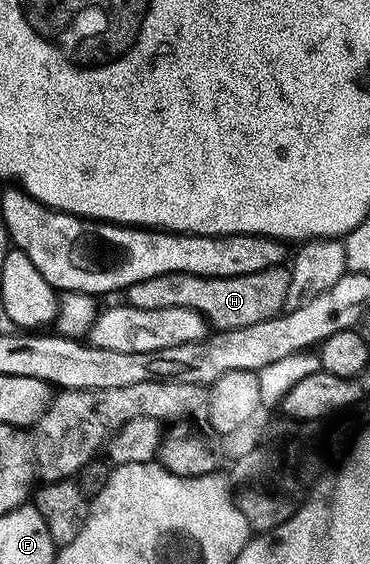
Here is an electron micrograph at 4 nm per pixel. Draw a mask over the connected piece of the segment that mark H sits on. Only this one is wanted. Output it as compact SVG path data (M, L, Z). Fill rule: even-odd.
M285 266L259 270L259 274L243 274L231 278L176 272L135 282L135 286L124 289L123 296L129 305L139 310L190 308L204 316L214 329L226 332L239 330L239 326L255 326L255 322L267 322L267 318L280 316L285 308L290 286L291 274Z

